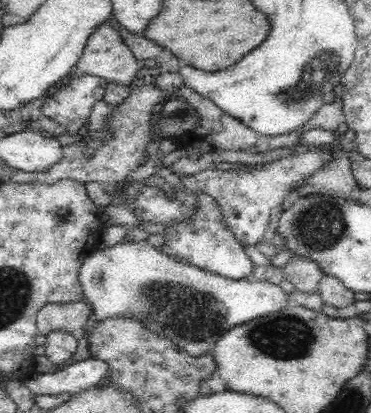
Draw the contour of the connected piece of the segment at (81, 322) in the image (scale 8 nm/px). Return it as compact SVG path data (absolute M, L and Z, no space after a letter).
M84 300L68 304L46 303L37 312L37 332L46 338L52 331L77 334L86 326L91 314L91 305Z

